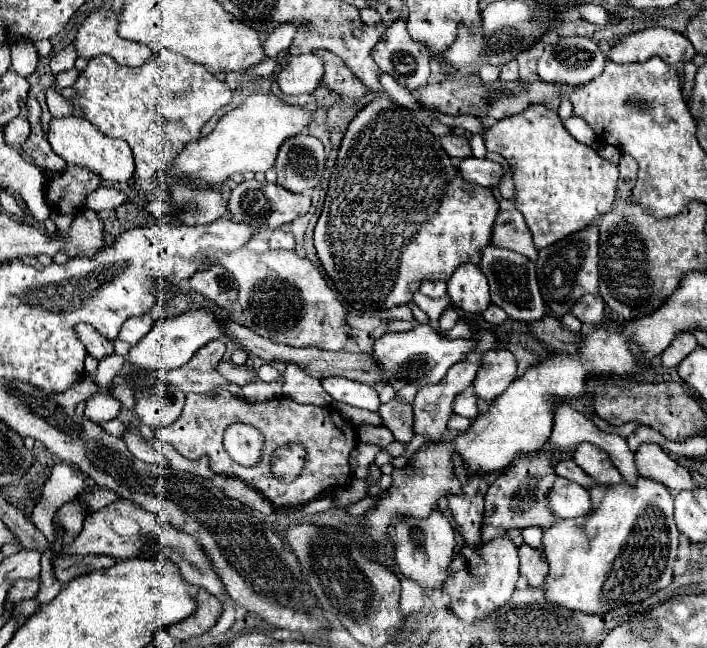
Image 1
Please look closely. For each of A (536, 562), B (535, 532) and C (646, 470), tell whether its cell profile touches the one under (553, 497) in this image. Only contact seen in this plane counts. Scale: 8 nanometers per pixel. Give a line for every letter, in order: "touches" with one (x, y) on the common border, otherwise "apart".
A: apart
B: apart
C: apart

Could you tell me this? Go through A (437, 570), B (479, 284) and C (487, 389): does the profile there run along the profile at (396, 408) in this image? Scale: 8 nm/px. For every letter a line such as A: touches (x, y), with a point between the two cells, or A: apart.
A: apart
B: apart
C: apart

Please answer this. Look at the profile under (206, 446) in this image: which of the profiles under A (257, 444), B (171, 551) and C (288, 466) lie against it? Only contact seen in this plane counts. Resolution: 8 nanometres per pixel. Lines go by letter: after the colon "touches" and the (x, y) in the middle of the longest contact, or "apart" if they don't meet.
A: touches (230, 455)
B: apart
C: touches (302, 465)

